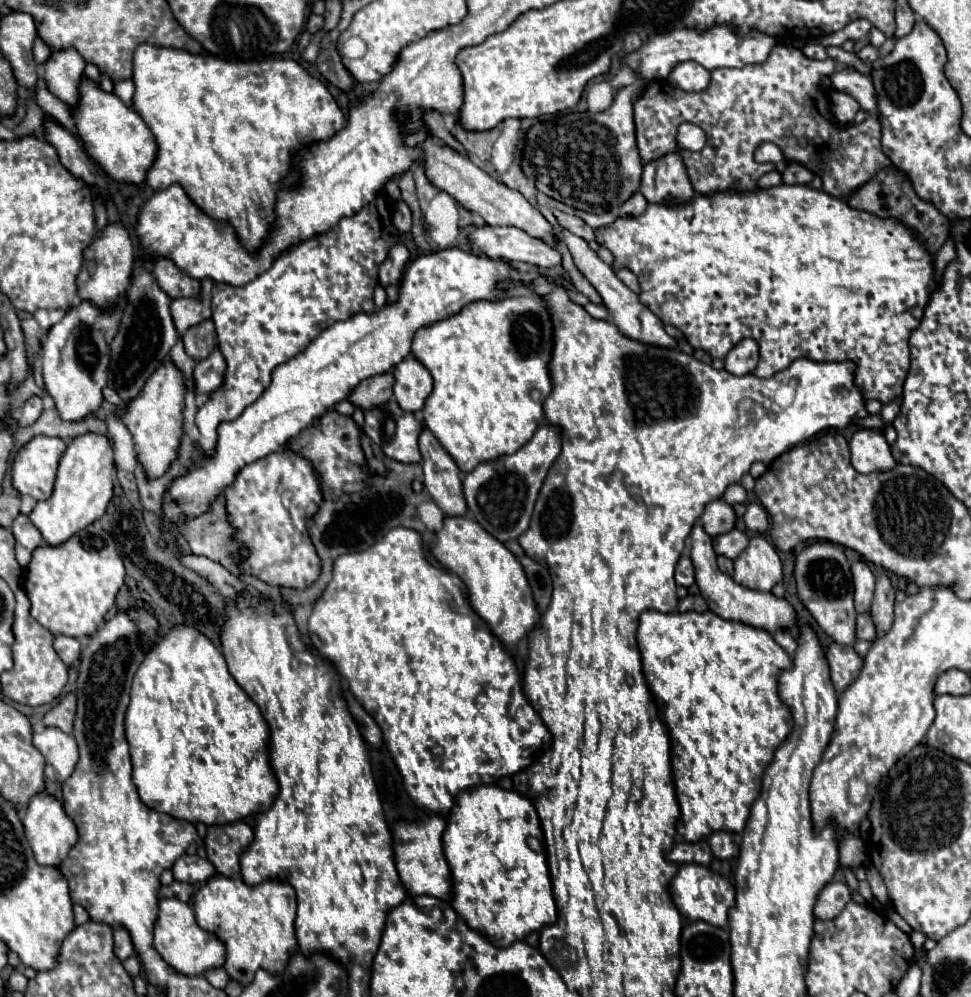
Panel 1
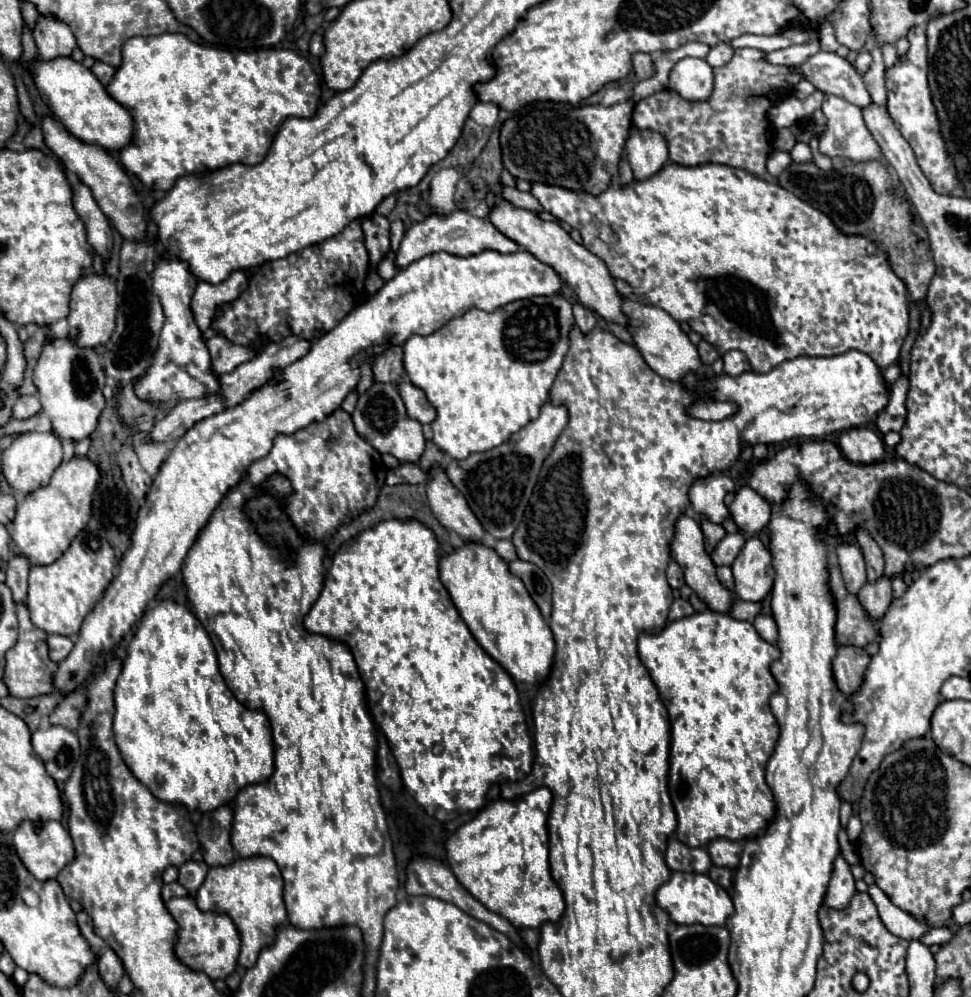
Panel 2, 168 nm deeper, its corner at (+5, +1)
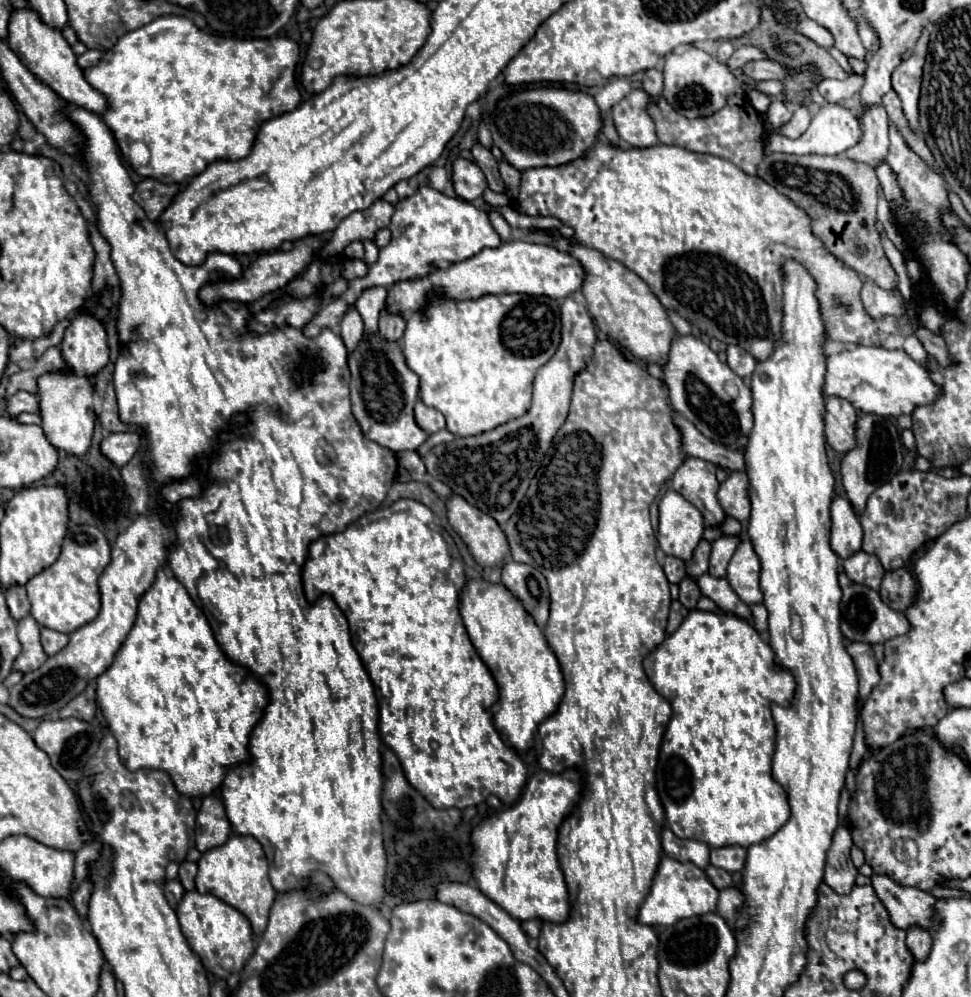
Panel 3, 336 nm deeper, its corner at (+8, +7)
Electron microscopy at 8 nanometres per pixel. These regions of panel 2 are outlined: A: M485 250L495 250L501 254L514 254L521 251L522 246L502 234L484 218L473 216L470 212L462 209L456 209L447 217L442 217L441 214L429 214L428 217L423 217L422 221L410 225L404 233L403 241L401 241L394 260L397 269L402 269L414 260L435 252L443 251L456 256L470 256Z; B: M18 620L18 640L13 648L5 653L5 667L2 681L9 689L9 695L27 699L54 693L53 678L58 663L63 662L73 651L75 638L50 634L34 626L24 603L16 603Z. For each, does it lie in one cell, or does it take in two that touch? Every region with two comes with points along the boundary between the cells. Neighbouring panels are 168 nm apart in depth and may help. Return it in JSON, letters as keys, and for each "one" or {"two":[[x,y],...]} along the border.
{"A":"one","B":{"two":[[48,635],[46,638],[48,655],[57,663]]}}

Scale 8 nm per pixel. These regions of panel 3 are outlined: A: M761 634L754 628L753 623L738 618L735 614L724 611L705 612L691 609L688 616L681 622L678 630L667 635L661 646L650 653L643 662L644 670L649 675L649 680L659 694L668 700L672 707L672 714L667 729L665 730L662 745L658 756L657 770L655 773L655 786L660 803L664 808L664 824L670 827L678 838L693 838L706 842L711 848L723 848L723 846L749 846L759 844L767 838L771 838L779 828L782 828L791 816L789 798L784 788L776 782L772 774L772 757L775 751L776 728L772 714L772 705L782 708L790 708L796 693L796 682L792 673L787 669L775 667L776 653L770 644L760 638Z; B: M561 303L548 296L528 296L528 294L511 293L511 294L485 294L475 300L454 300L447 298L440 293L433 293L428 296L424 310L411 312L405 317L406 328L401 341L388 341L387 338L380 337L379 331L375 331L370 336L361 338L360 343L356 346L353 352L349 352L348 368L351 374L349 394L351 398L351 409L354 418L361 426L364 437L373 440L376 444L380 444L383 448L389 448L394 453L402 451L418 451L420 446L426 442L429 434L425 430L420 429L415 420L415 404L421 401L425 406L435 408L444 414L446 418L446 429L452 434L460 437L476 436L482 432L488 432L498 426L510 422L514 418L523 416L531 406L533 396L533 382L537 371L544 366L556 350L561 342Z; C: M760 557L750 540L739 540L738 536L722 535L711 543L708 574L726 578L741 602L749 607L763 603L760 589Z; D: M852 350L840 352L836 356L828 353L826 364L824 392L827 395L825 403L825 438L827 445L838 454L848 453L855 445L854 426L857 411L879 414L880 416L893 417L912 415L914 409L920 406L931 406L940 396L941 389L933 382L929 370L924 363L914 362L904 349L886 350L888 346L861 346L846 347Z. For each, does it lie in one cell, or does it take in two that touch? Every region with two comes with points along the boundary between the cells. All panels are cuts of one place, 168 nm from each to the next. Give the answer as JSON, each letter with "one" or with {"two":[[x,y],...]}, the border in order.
{"A":"one","B":{"two":[[401,341],[400,347],[406,364],[419,378],[418,395],[420,400]]},"C":{"two":[[739,540],[727,564],[726,577]]},"D":{"two":[[827,396],[843,397],[857,410]]}}

